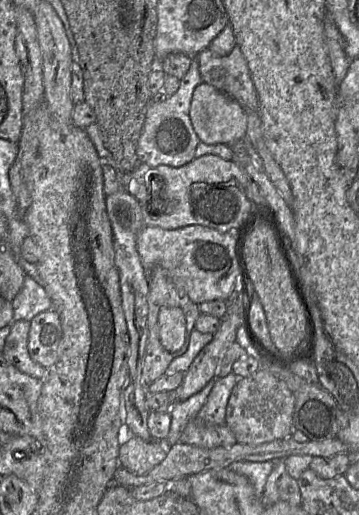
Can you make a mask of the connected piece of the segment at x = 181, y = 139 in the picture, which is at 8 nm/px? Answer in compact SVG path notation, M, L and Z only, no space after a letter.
M193 58L189 70L180 80L178 90L163 102L149 104L136 146L139 163L144 163L150 167L159 165L180 167L195 158L194 153L200 140L192 127L189 108L193 91L201 83L203 82L199 73L198 62Z

